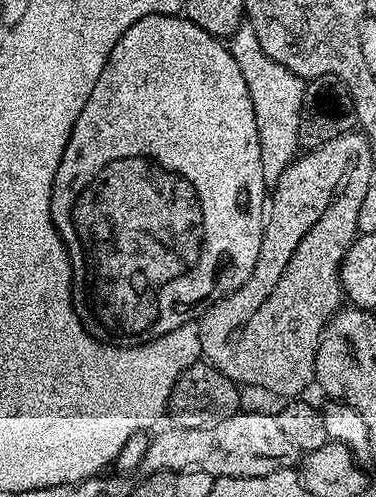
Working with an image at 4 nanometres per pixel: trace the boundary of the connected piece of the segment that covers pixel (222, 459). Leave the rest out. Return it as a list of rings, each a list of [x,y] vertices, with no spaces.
[[[243,409],[213,425],[197,429],[174,425],[168,428],[168,431],[161,432],[159,436],[156,434],[149,449],[145,449],[145,457],[138,468],[143,475],[152,475],[158,471],[200,471],[215,479],[265,477],[269,473],[294,468],[301,459],[301,452],[285,437],[274,414],[266,415],[263,411]]]

